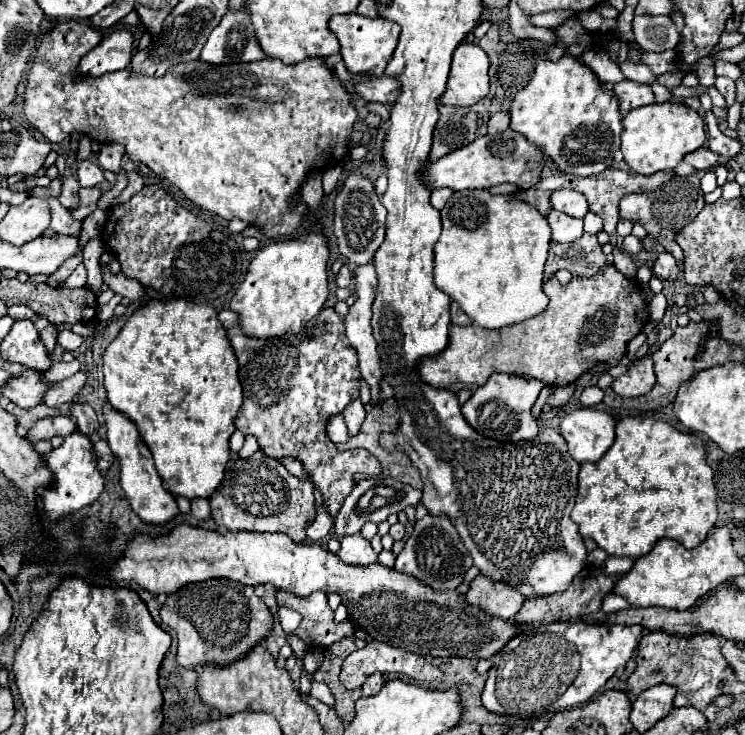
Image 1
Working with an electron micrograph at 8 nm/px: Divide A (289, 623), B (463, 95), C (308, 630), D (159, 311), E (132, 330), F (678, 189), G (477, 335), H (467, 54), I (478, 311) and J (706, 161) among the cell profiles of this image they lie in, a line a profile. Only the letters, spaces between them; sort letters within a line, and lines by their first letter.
A
B H
C
D E
F
G
I
J

